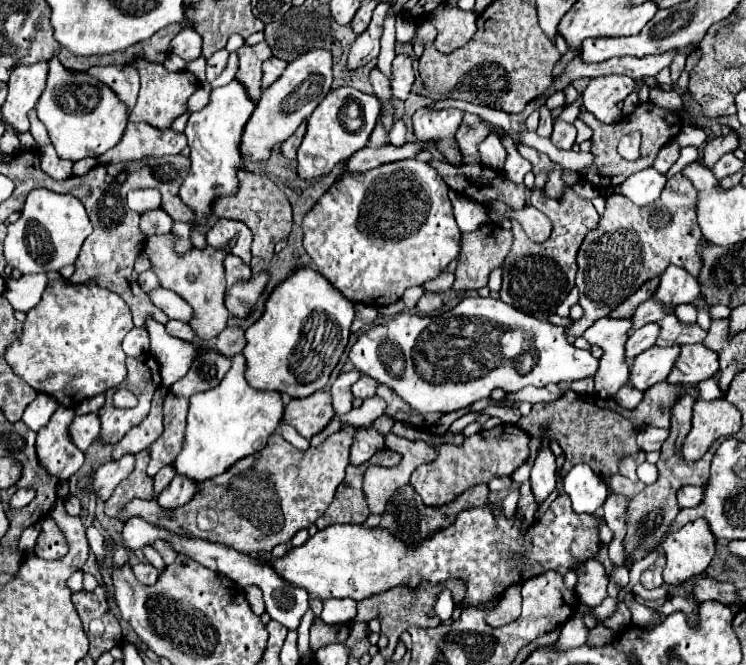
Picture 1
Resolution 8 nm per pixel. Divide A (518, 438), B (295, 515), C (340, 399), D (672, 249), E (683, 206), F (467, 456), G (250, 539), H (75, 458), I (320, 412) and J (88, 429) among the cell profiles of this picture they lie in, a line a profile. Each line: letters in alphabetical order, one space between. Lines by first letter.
A F
B G
C
D E
H
I
J

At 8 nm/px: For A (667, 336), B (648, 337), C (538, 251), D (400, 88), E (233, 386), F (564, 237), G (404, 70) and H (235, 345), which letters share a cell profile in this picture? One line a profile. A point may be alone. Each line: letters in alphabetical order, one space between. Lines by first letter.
A
B
C F
D G
E
H

